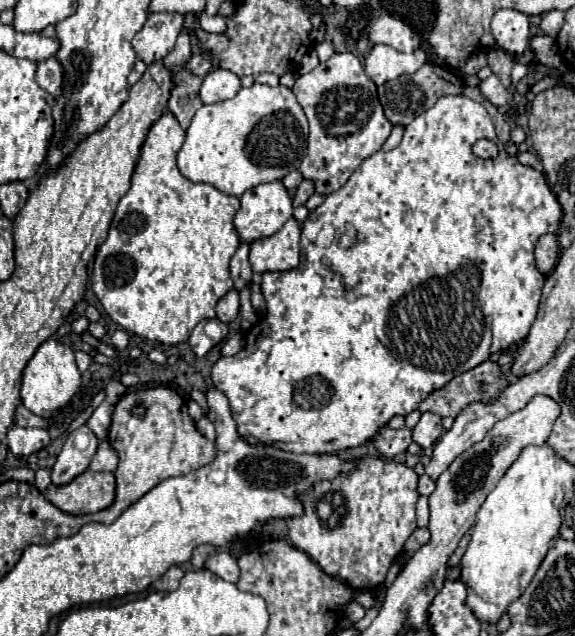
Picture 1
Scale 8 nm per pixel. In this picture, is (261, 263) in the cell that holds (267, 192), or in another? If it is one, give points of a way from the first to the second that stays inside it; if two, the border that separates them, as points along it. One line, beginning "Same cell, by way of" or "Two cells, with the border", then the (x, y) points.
Two cells, with the border (250, 246), (260, 239), (271, 237), (284, 226), (288, 219), (293, 218)

